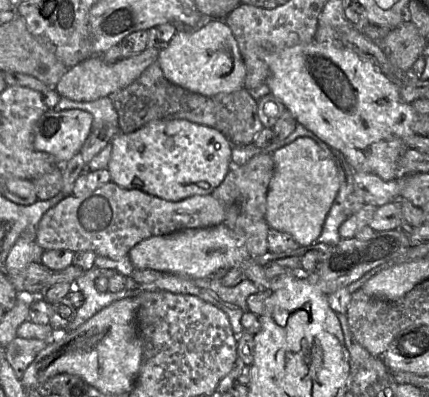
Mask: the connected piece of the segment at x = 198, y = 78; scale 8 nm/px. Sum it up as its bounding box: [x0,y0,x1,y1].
[158,19,246,97]

